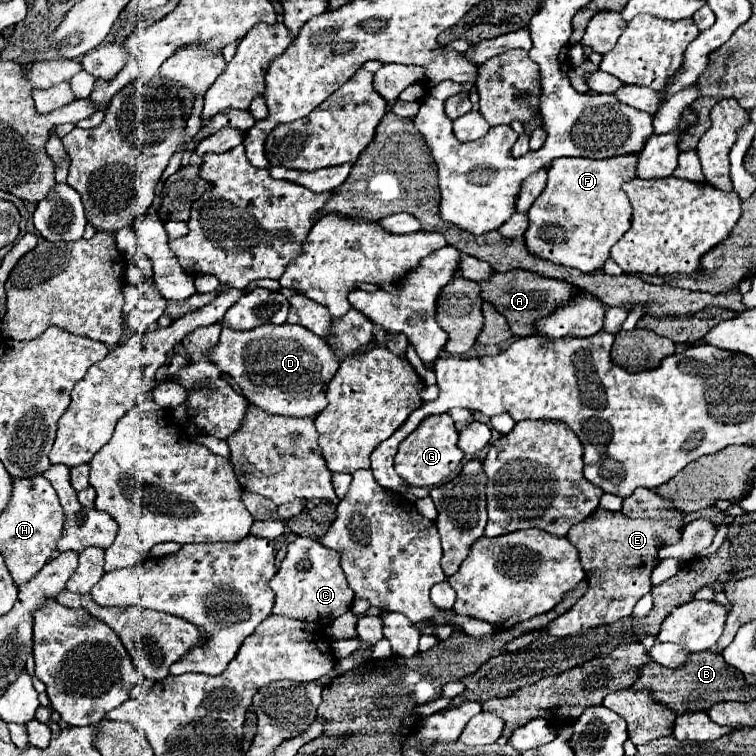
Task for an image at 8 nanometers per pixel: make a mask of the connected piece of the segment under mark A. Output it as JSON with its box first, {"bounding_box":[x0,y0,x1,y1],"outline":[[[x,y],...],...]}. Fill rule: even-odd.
{"bounding_box":[480,270,576,336],"outline":[[[510,270],[510,272],[494,272],[492,278],[484,280],[480,284],[480,296],[482,300],[494,304],[494,308],[506,318],[510,330],[516,336],[532,336],[532,322],[552,314],[558,306],[562,306],[564,302],[568,302],[572,296],[576,294],[574,286],[564,282],[564,280],[552,280],[552,278],[544,278],[540,274],[534,272],[526,272],[526,270]]]}

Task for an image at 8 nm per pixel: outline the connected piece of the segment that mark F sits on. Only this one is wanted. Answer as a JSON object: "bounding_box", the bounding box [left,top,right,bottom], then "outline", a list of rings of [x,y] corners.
{"bounding_box":[524,154,638,274],"outline":[[[638,154],[608,160],[556,158],[548,170],[544,192],[528,210],[530,226],[524,234],[528,252],[584,274],[602,270],[604,262],[610,258],[610,248],[632,222],[632,206],[620,186],[636,176],[636,162]]]}

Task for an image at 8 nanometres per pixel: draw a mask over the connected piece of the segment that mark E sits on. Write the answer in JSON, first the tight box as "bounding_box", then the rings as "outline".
{"bounding_box":[504,508,682,652],"outline":[[[598,508],[590,518],[572,526],[566,538],[580,552],[580,562],[588,580],[588,592],[564,616],[558,616],[540,632],[530,632],[514,638],[514,642],[506,644],[504,652],[522,650],[542,634],[562,638],[630,616],[634,604],[652,590],[650,572],[656,566],[658,548],[662,544],[676,544],[680,540],[680,524],[682,524],[680,510],[676,510],[674,518],[670,520],[632,520],[622,512]]]}

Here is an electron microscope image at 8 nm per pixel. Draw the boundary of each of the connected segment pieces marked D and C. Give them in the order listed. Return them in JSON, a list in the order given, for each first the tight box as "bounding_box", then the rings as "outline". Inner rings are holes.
[{"bounding_box":[210,324,340,418],"outline":[[[264,324],[246,332],[224,326],[210,358],[238,382],[242,394],[254,406],[268,414],[294,418],[316,418],[328,406],[328,382],[340,368],[340,360],[336,360],[330,346],[298,324]]]},{"bounding_box":[270,536,354,624],"outline":[[[302,536],[288,544],[286,558],[280,564],[280,570],[270,580],[270,588],[276,594],[274,614],[318,624],[328,624],[336,620],[350,610],[354,600],[354,594],[348,588],[348,582],[340,568],[340,554],[328,550],[318,540]]]}]

